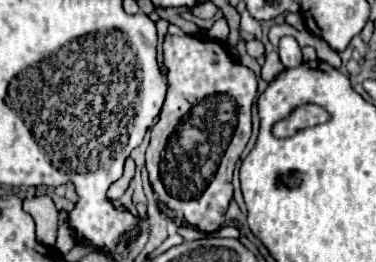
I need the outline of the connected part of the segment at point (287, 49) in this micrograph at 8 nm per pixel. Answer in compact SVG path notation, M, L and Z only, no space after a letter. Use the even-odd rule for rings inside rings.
M284 36L284 38L280 40L278 54L280 54L280 62L284 64L284 68L296 68L296 66L302 64L300 46L296 44L296 40L294 40L292 36Z

